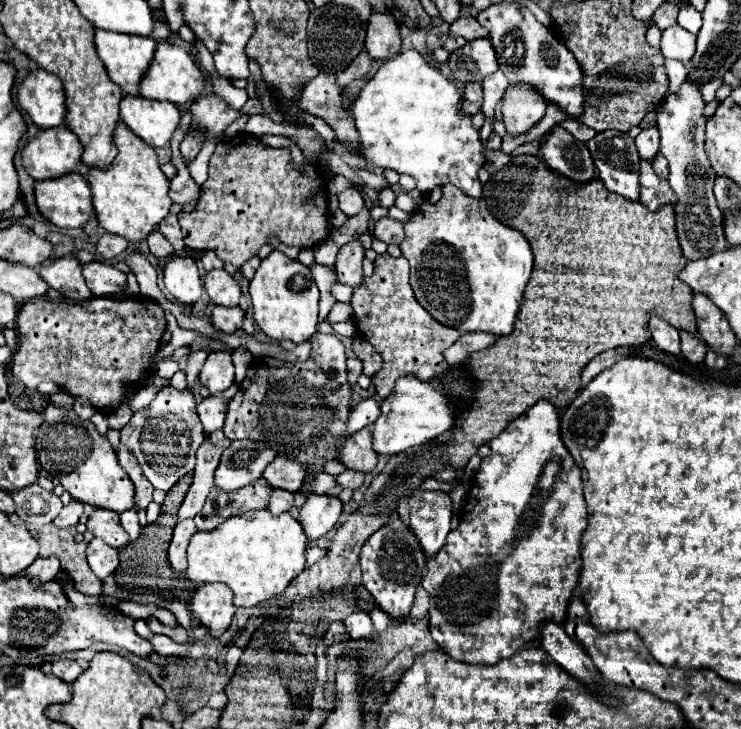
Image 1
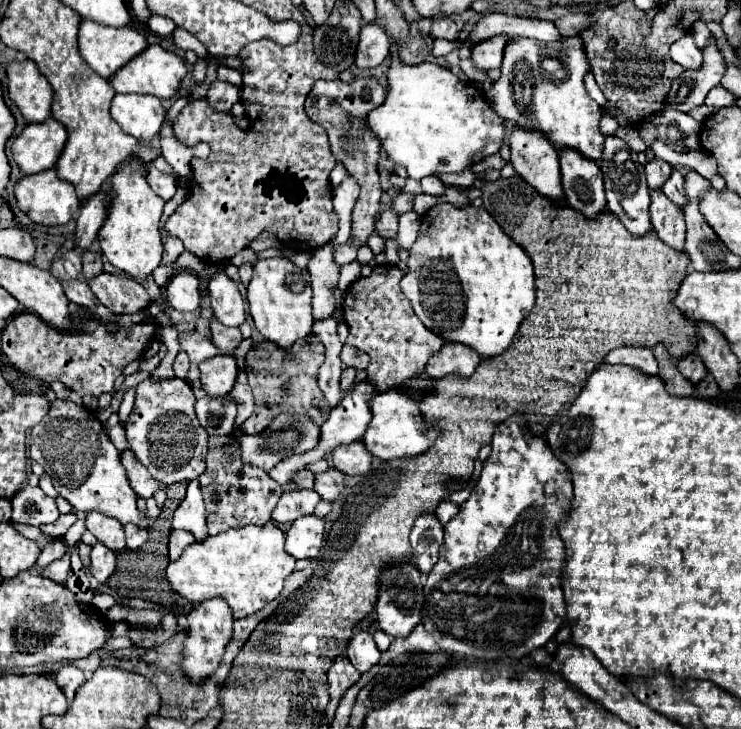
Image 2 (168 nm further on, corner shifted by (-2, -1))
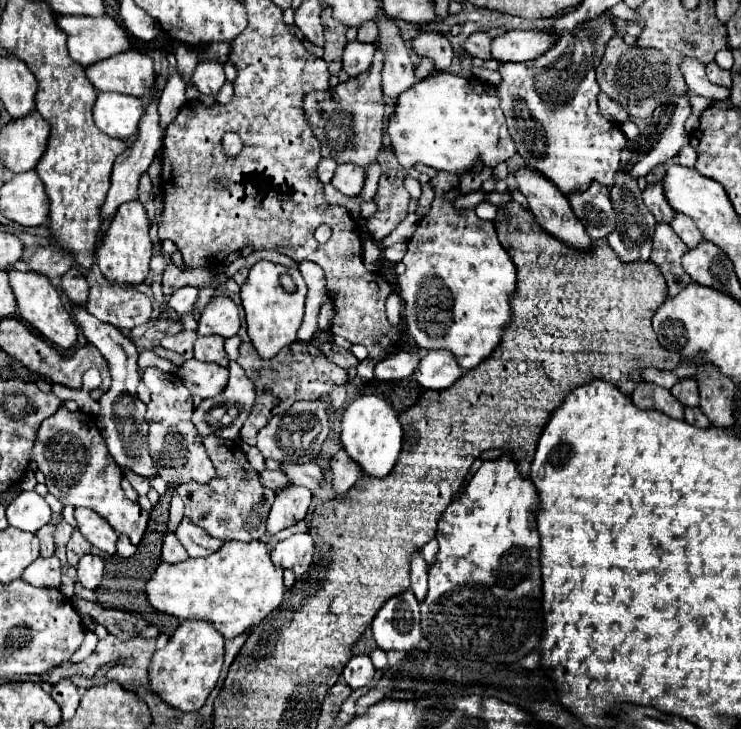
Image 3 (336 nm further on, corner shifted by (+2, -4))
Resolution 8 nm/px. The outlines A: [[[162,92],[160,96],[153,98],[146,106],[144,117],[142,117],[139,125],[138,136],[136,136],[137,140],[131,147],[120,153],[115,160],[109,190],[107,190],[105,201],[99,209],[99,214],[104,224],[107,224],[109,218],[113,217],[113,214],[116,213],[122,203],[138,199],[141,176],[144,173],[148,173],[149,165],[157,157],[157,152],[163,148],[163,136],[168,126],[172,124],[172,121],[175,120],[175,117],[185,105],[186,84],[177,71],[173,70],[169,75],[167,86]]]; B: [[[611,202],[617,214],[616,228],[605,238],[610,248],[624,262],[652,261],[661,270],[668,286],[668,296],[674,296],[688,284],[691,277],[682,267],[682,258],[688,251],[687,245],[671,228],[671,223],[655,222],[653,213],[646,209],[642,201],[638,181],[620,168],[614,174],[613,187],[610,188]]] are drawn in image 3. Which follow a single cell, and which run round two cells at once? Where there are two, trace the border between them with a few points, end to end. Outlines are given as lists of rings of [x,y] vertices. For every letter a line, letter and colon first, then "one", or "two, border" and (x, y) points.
A: two, border (156, 98), (158, 124), (164, 133)
B: two, border (655, 222), (651, 235), (650, 259)

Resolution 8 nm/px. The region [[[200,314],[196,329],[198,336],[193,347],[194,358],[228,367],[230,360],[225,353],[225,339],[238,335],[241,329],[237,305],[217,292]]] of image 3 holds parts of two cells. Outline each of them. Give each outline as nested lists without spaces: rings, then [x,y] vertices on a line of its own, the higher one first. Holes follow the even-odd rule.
[[[219,292],[202,309],[196,333],[198,336],[221,336],[222,338],[238,335],[241,329],[239,309],[229,297]]]
[[[197,336],[193,347],[194,358],[203,362],[218,363],[223,367],[228,367],[229,357],[225,353],[226,338],[221,336]]]

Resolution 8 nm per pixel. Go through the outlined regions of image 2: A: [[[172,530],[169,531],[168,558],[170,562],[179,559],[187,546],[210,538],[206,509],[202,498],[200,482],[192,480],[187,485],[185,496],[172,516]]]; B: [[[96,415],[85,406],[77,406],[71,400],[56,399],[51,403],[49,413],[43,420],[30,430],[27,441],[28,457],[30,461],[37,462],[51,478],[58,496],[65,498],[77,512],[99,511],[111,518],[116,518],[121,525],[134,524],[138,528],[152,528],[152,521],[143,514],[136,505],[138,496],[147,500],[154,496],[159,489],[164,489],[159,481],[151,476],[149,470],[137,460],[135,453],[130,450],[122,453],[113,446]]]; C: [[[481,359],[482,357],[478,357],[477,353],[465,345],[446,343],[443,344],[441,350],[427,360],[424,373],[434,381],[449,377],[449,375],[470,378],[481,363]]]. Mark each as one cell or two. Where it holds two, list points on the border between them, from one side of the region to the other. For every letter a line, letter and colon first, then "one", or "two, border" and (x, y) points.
A: two, border (173, 528), (188, 531), (193, 536), (194, 542)
B: two, border (120, 453), (120, 464), (130, 487), (137, 497)
C: one

